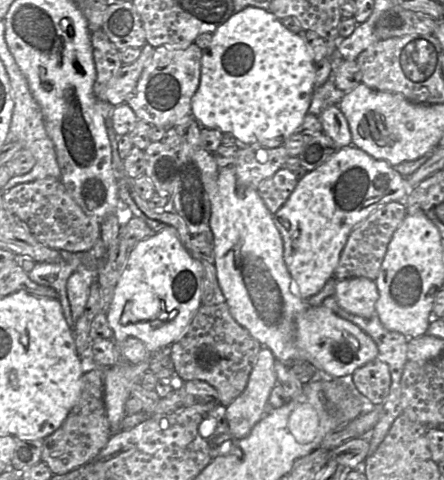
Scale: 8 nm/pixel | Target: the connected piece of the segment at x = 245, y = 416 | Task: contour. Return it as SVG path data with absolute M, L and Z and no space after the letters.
M261 346L244 391L226 406L229 433L234 438L247 436L265 415L264 408L276 384L275 362L271 350Z

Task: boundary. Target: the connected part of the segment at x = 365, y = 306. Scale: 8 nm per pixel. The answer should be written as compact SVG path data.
M363 277L338 280L333 296L338 305L348 313L361 317L376 314L375 305L379 292L373 280Z

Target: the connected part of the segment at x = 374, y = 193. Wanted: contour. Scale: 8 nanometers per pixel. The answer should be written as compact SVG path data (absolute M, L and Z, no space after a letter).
M353 145L339 148L318 168L308 172L285 204L273 215L273 220L283 241L284 261L292 278L296 295L307 300L317 294L334 276L342 250L352 230L371 213L391 201L405 203L412 186L388 162L377 160Z

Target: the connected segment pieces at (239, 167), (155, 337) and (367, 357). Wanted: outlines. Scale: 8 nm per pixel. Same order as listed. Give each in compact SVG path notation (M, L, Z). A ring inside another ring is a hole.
M258 144L239 148L238 157L233 165L239 197L245 188L257 189L266 179L272 177L289 158L284 146L265 148Z
M162 230L142 239L127 256L107 312L108 324L113 330L113 340L121 342L128 337L138 338L145 344L149 354L162 347L171 346L182 336L202 305L202 291L202 264L189 254L177 236L177 231Z
M322 305L310 306L296 318L295 342L301 352L301 360L307 361L316 370L333 379L350 377L356 369L374 360L378 355L377 345L368 334Z

